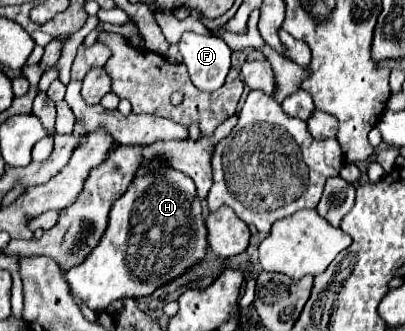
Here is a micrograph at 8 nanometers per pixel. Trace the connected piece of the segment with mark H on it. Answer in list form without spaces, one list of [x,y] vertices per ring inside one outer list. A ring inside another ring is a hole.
[[[160,168],[130,182],[126,194],[110,210],[102,242],[82,264],[66,272],[66,280],[74,296],[82,298],[94,312],[102,312],[116,300],[148,298],[156,288],[200,264],[206,252],[208,230],[194,182],[178,170]],[[128,264],[134,264],[134,270]]]

